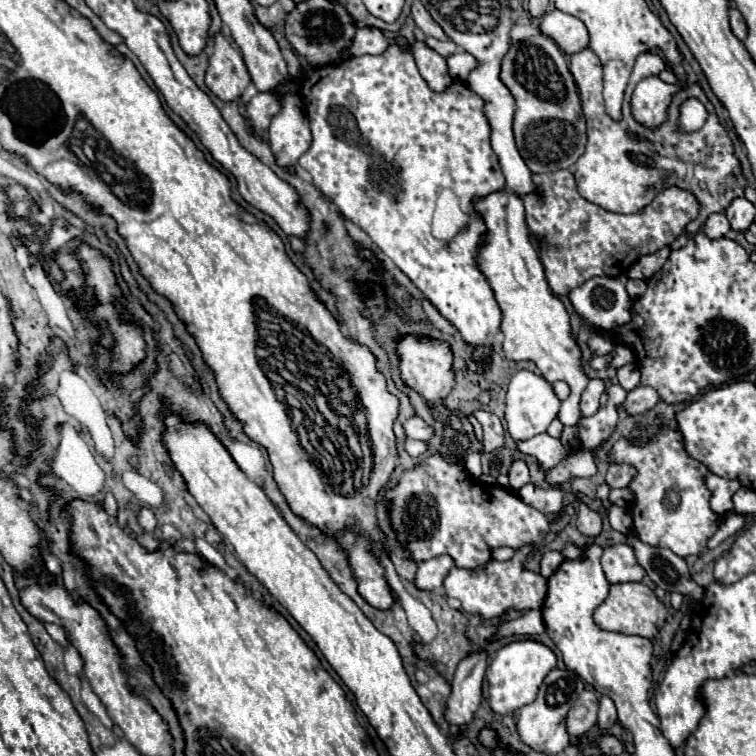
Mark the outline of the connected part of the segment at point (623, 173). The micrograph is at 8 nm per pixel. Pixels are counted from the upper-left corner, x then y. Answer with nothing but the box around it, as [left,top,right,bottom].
[570,49,746,233]

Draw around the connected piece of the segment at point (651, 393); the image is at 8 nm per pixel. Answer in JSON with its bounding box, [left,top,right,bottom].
[622,385,660,415]

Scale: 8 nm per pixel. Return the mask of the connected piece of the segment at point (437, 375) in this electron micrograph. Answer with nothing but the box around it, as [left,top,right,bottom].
[398,337,454,415]

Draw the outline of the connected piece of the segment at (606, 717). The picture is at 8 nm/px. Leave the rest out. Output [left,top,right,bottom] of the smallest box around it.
[598,695,616,729]

